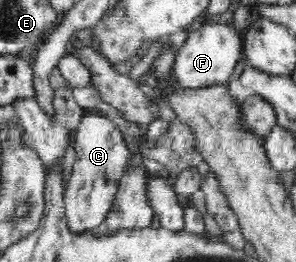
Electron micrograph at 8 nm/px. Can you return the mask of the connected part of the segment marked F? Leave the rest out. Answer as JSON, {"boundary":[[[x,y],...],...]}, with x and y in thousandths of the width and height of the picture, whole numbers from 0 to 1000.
{"boundary":[[[757,65],[720,95],[686,92],[662,118],[639,126],[595,229],[588,324],[672,340],[682,328],[760,321],[787,286],[801,240],[828,229],[821,122],[824,115],[801,118],[801,103],[777,80],[760,80]]]}

